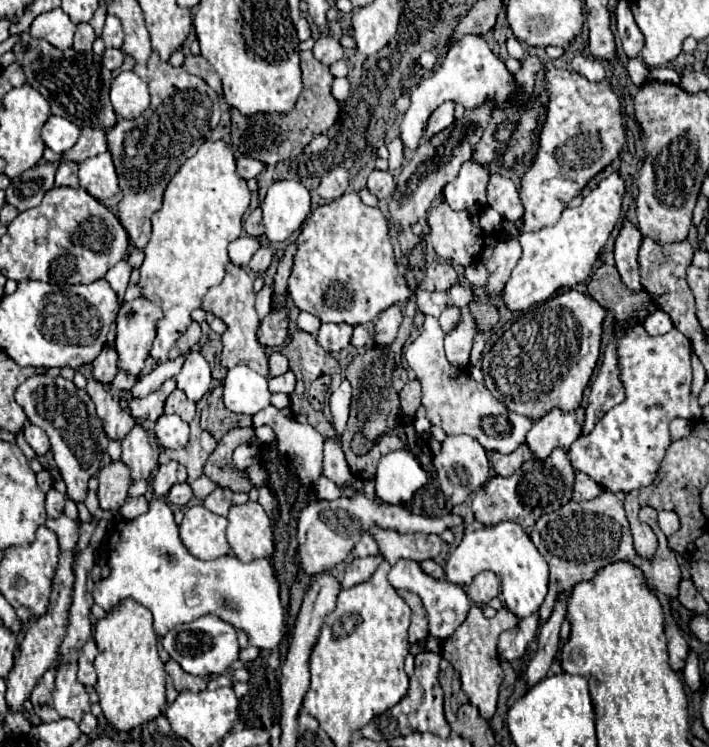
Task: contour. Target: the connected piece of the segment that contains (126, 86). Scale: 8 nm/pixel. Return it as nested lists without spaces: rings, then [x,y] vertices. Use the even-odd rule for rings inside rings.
[[[121,72],[111,84],[111,104],[119,118],[139,118],[149,108],[149,88],[135,72]]]

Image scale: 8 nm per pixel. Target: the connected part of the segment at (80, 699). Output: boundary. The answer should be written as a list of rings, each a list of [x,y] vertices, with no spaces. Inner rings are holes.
[[[63,664],[57,670],[53,706],[61,718],[71,718],[77,724],[91,710],[89,694],[81,682],[77,682],[77,664]]]

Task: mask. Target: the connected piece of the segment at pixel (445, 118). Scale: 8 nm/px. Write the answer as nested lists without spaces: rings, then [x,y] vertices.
[[[443,102],[443,104],[431,114],[431,118],[429,118],[429,122],[427,122],[427,128],[425,128],[425,136],[427,136],[427,138],[435,136],[437,132],[445,130],[447,126],[451,126],[451,124],[455,122],[455,118],[453,118],[453,108],[455,108],[455,102]]]

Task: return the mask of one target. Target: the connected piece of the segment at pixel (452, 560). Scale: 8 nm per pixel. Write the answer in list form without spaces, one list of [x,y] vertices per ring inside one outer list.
[[[499,522],[491,528],[477,528],[473,532],[467,532],[447,560],[445,578],[465,588],[469,580],[473,580],[483,570],[491,570],[501,578],[501,602],[505,610],[513,612],[519,618],[527,618],[529,614],[535,614],[539,610],[547,594],[549,566],[537,552],[531,538],[521,530],[521,526],[517,526],[517,522]]]

